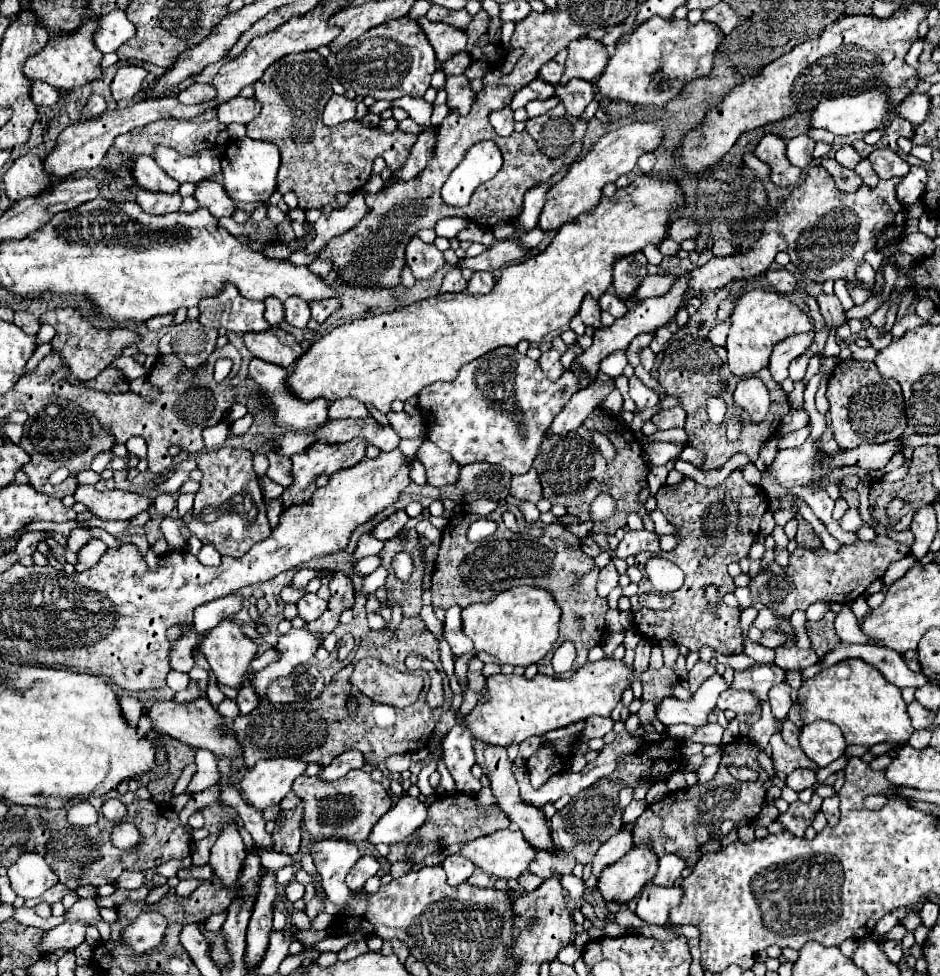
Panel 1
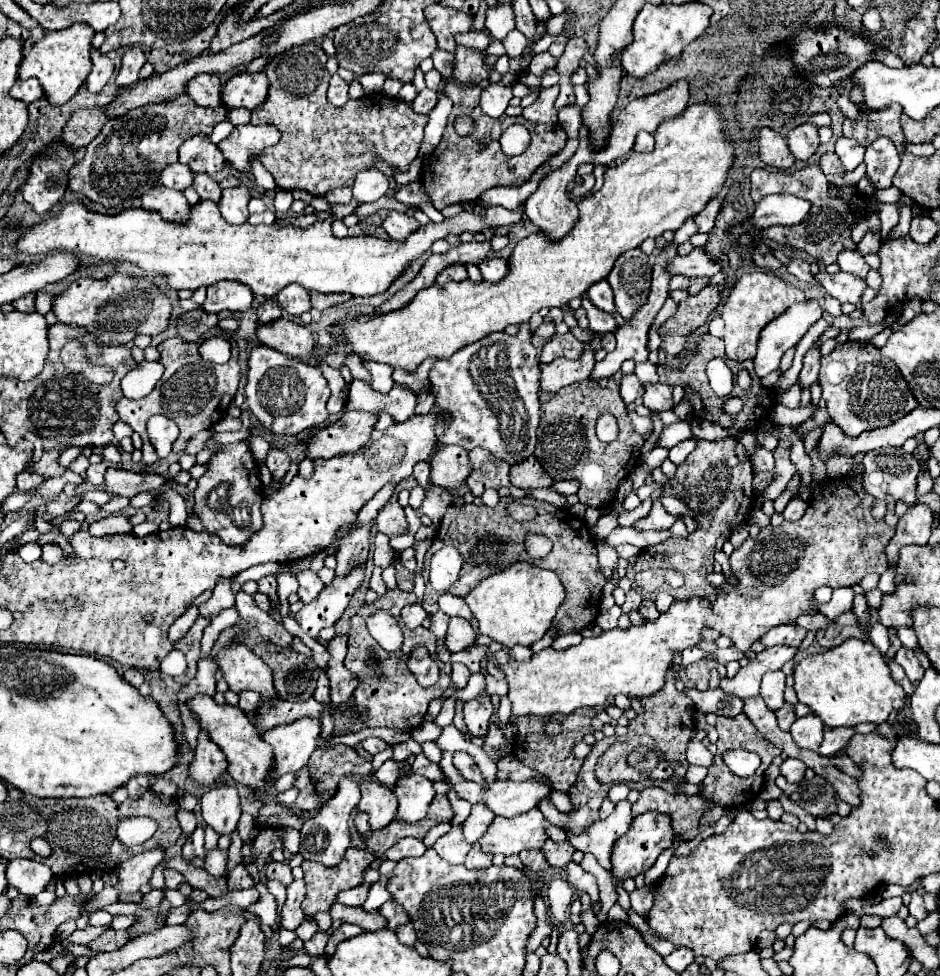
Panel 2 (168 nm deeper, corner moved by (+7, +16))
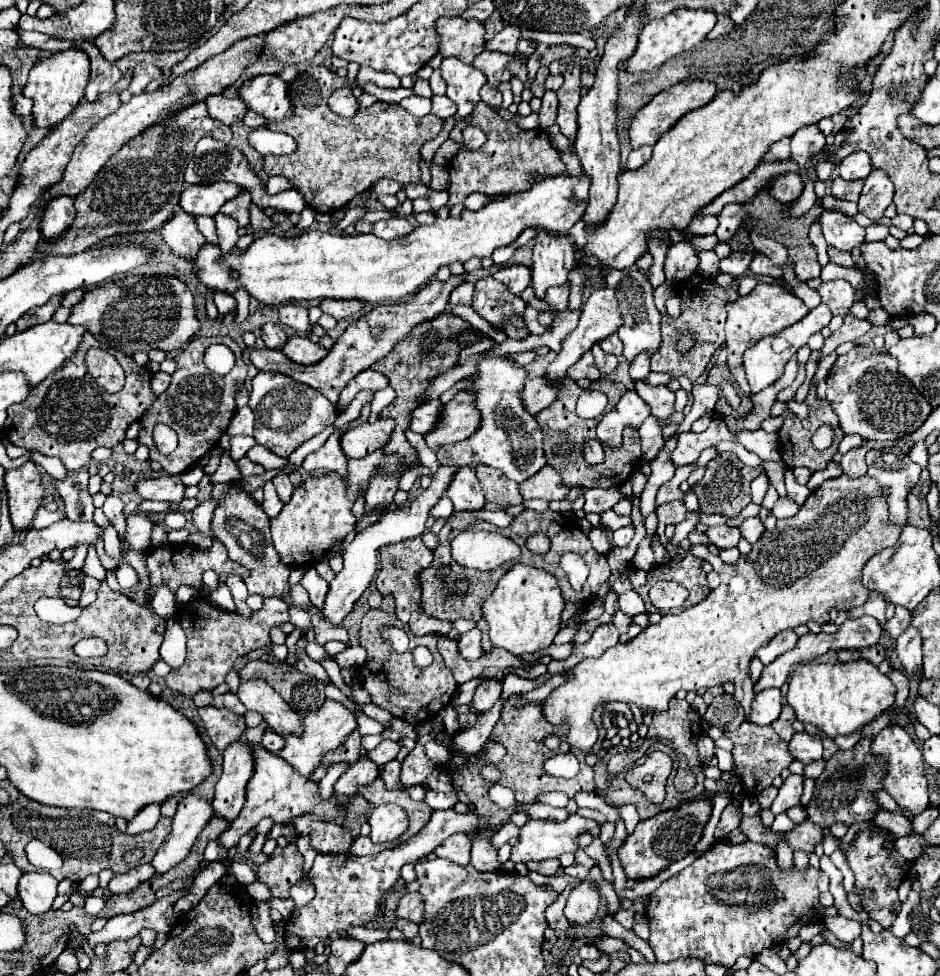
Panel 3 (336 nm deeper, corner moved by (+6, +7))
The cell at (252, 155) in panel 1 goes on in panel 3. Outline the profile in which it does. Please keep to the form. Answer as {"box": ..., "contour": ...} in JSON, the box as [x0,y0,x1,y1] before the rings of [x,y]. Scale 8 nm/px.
{"box":[249,127,295,155],"contour":[[[259,127],[259,129],[251,131],[249,145],[253,149],[257,149],[261,155],[267,155],[267,153],[289,155],[295,151],[295,139],[293,137],[289,137],[285,133],[269,131],[267,127]]]}

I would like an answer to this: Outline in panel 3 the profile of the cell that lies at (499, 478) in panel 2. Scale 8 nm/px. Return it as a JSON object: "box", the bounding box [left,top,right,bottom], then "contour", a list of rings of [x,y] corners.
{"box":[477,465,523,507],"contour":[[[477,465],[477,479],[483,487],[485,499],[489,503],[495,503],[499,507],[507,505],[519,505],[523,499],[519,495],[519,485],[511,479],[507,479],[499,469],[487,467],[487,465]]]}

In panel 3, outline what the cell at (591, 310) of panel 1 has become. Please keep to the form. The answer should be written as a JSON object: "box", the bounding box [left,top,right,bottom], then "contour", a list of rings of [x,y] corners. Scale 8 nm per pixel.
{"box":[599,333,623,357],"contour":[[[613,333],[613,337],[605,337],[605,341],[601,341],[599,345],[601,345],[603,351],[613,353],[613,355],[617,355],[617,357],[619,357],[621,351],[623,351],[623,345],[621,345],[621,339],[617,337],[617,333]]]}

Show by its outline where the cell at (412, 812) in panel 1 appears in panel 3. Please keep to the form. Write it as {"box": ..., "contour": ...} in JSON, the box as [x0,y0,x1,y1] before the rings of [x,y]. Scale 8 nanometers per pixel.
{"box":[425,789,457,811],"contour":[[[427,789],[425,803],[433,811],[437,811],[437,809],[453,809],[453,805],[457,803],[457,795],[455,793],[437,793],[433,789]]]}

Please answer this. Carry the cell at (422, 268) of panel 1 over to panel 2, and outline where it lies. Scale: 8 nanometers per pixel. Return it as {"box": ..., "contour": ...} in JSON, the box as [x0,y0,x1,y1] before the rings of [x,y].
{"box":[382,212,418,240],"contour":[[[390,212],[384,220],[382,220],[382,228],[386,234],[390,234],[390,238],[394,240],[404,240],[404,236],[408,236],[410,232],[416,232],[418,228],[418,220],[410,218],[406,214],[400,212]]]}

